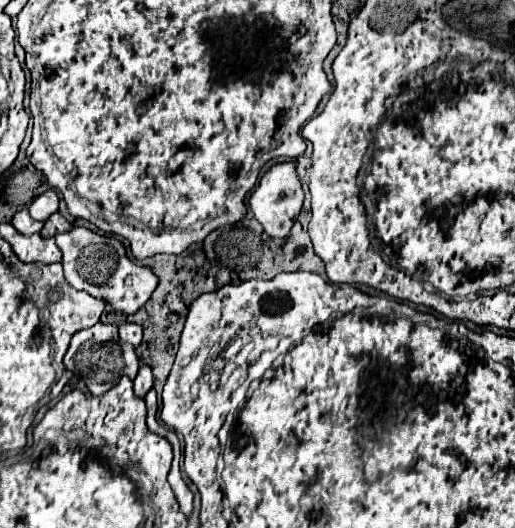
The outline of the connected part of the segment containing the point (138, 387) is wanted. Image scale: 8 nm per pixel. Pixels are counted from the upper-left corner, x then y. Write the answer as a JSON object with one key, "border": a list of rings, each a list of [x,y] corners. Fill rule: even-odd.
{"border":[[[142,364],[138,374],[136,374],[136,378],[134,378],[134,394],[138,398],[144,398],[150,388],[152,388],[152,368]]]}

